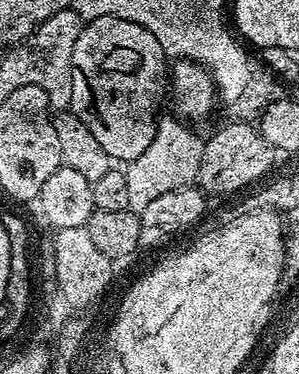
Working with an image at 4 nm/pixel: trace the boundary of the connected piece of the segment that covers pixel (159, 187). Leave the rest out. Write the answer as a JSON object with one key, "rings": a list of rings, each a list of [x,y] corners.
{"rings":[[[160,116],[153,141],[146,148],[145,155],[137,155],[137,159],[126,166],[129,209],[134,213],[139,214],[153,199],[174,189],[190,186],[198,178],[203,141],[195,138],[186,127],[178,116]]]}

